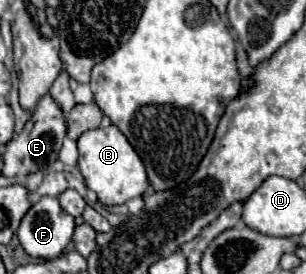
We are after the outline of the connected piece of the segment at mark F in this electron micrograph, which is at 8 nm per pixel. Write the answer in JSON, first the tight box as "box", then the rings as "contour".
{"box":[16,196,74,258],"contour":[[[42,196],[26,212],[16,232],[24,250],[34,258],[56,258],[70,244],[74,218],[60,206],[58,198]]]}

